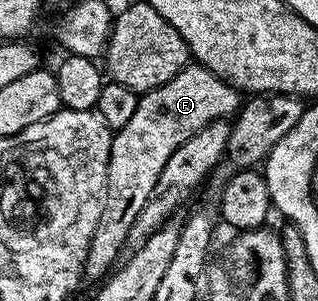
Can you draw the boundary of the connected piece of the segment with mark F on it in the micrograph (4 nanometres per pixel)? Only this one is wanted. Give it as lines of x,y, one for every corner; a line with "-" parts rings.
196,62
190,63
182,72
175,74
175,78
171,78
171,82
150,92
140,93
135,106
135,114
128,119
125,126
115,132
111,142
101,213
97,219
95,234
91,234
91,244
83,265
83,276
86,281
95,280
101,275
104,277
118,263
117,255
120,254
121,247
126,247
131,226
151,196
159,174
163,173
163,168
171,154
179,149
183,142
187,142
192,135
199,133
199,130
203,130
213,120
228,121
240,109
242,103
243,96
238,89
231,87
226,80
222,80
211,70
202,68

